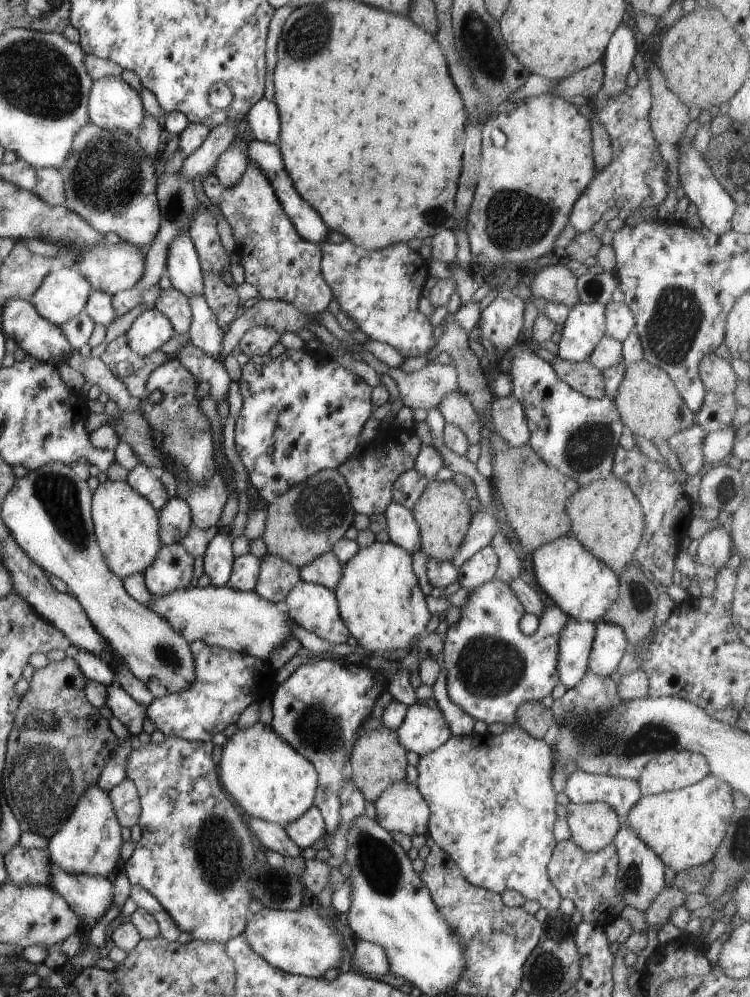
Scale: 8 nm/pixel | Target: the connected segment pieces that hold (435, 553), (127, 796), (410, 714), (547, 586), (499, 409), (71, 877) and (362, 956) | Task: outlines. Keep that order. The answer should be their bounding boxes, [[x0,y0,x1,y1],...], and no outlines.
[[411,479,473,562],[109,777,141,828],[396,702,453,757],[532,534,618,623],[491,394,530,446],[49,860,114,931],[352,940,390,978]]

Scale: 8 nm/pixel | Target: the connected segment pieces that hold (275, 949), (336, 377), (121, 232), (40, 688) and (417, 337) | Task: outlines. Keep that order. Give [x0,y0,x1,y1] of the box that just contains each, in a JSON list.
[[243,900,342,977],[235,349,372,504],[59,122,161,247],[3,657,119,839],[320,241,437,358]]

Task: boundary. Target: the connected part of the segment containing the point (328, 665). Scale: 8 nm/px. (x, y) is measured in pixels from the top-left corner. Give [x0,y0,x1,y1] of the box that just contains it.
[271,659,388,834]

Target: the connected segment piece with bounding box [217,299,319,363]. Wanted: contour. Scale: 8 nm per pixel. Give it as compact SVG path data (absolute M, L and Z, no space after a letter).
M261 299L246 304L244 313L236 317L226 334L224 334L217 360L221 363L238 346L244 333L252 327L265 326L276 332L297 333L302 328L308 328L312 323L319 323L317 315L301 314L295 306L278 299Z

